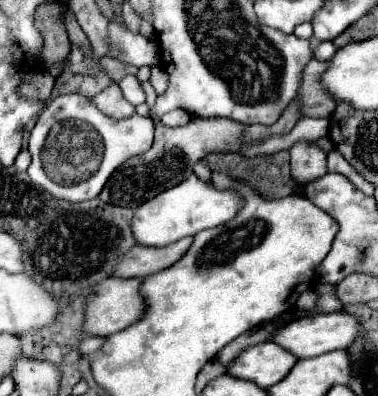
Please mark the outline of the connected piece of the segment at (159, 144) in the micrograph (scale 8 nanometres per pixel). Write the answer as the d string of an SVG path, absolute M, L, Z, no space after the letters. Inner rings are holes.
M289 103L285 113L281 115L281 119L271 127L241 125L231 119L199 119L199 117L191 119L183 127L167 127L161 123L161 119L153 117L153 121L155 121L153 147L147 153L125 161L107 181L105 189L101 191L101 199L105 203L119 205L119 207L139 207L141 203L145 203L145 201L153 199L155 195L159 195L161 191L165 191L167 187L175 187L177 183L187 179L193 173L195 161L203 159L205 155L217 153L217 151L231 153L241 143L241 137L259 139L261 135L265 137L265 135L273 135L273 133L287 133L293 129L293 125L301 117L303 115L301 115L301 111L297 111L297 103Z

